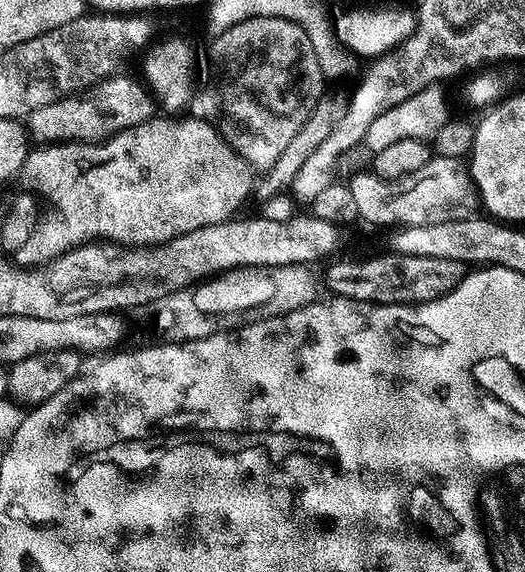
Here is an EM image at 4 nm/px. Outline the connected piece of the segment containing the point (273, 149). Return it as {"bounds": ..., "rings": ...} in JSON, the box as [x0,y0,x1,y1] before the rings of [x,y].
{"bounds":[190,16,325,173],"rings":[[[251,16],[208,43],[203,84],[198,84],[190,110],[212,123],[252,169],[265,173],[324,94],[325,78],[313,45],[300,23],[279,16]]]}

